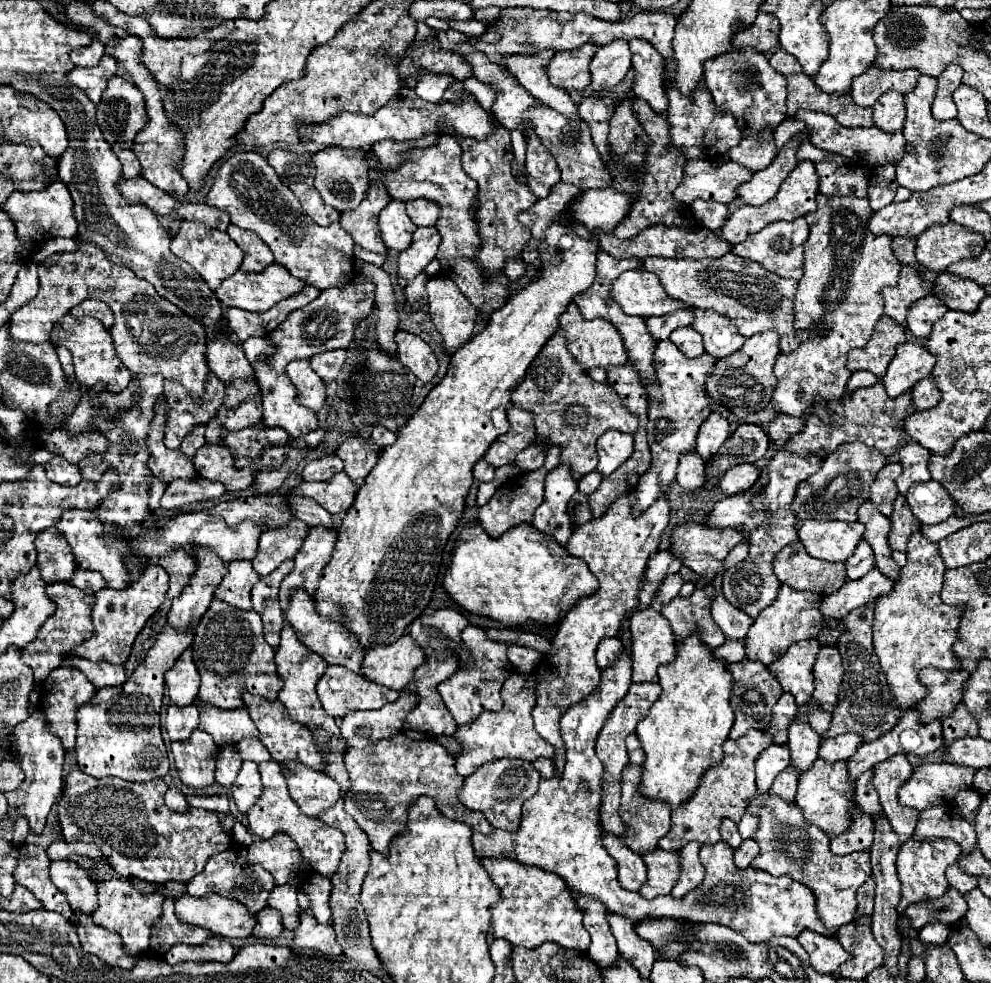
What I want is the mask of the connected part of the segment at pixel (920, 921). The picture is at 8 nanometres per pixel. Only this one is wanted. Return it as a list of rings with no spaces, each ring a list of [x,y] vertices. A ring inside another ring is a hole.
[[[948,887],[948,891],[942,897],[912,903],[904,911],[904,915],[910,919],[910,923],[912,923],[912,927],[916,931],[920,931],[928,923],[946,923],[946,925],[952,925],[958,919],[962,919],[964,913],[966,913],[966,901],[952,887]]]

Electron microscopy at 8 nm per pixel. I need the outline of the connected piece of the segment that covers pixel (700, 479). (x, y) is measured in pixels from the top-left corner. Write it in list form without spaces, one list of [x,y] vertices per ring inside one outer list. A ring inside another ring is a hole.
[[[688,451],[688,453],[680,455],[676,481],[690,495],[696,495],[696,491],[702,489],[702,485],[704,485],[704,459],[696,451]]]

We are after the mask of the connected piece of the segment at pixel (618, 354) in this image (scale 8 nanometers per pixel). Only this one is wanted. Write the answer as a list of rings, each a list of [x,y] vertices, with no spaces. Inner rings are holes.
[[[570,303],[566,307],[566,311],[560,315],[560,329],[566,333],[568,337],[568,351],[576,357],[576,361],[582,365],[584,371],[588,371],[590,367],[612,367],[612,365],[624,365],[628,361],[628,351],[624,347],[622,335],[618,333],[618,329],[606,321],[606,319],[594,319],[594,321],[586,321],[576,303]]]

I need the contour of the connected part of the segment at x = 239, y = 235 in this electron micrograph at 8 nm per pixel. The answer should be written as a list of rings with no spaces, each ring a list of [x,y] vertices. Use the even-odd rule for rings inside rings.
[[[230,225],[228,235],[244,251],[244,261],[240,267],[244,273],[260,273],[262,267],[268,267],[274,261],[272,251],[268,249],[268,245],[264,245],[264,241],[260,241],[260,237],[256,237],[256,233]]]

